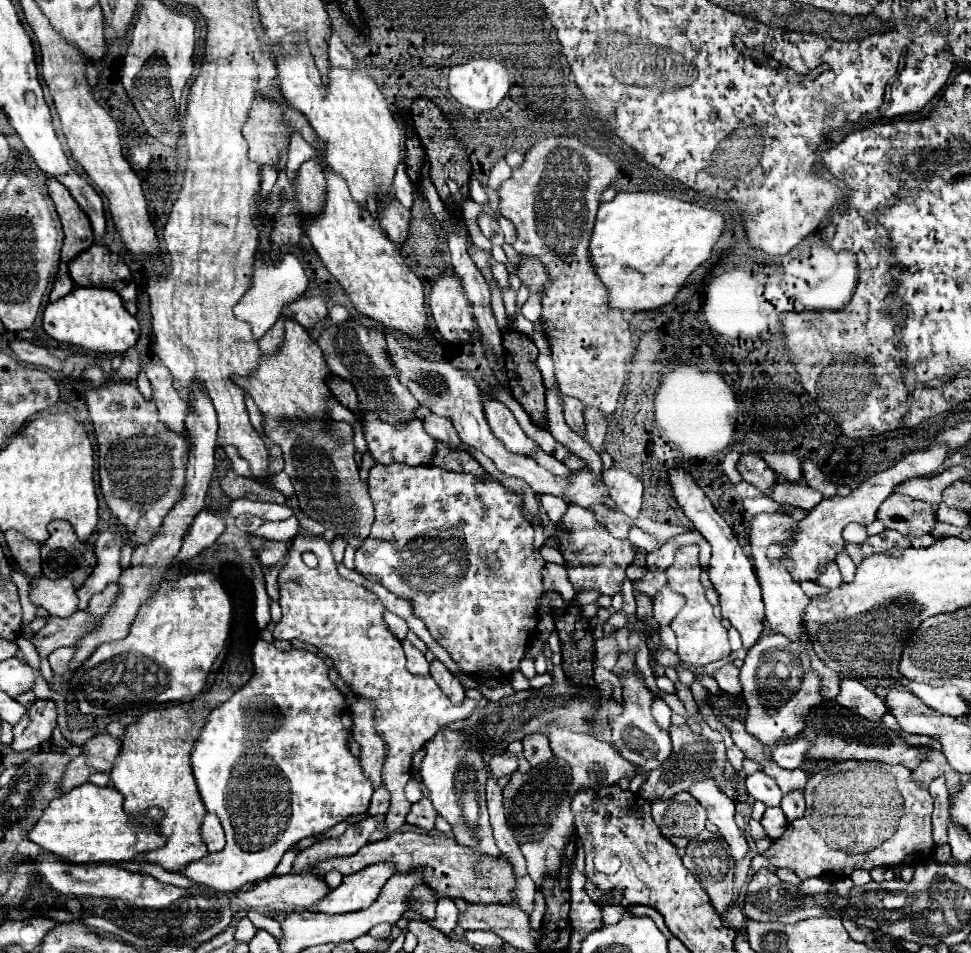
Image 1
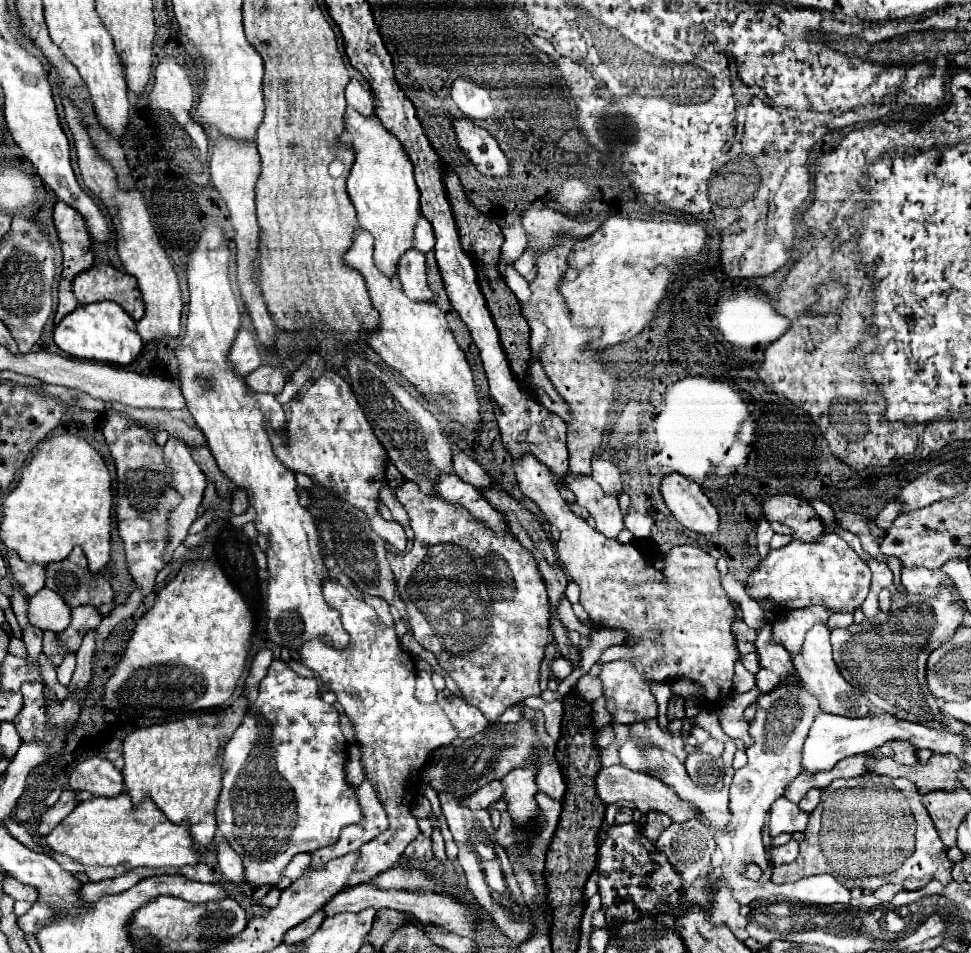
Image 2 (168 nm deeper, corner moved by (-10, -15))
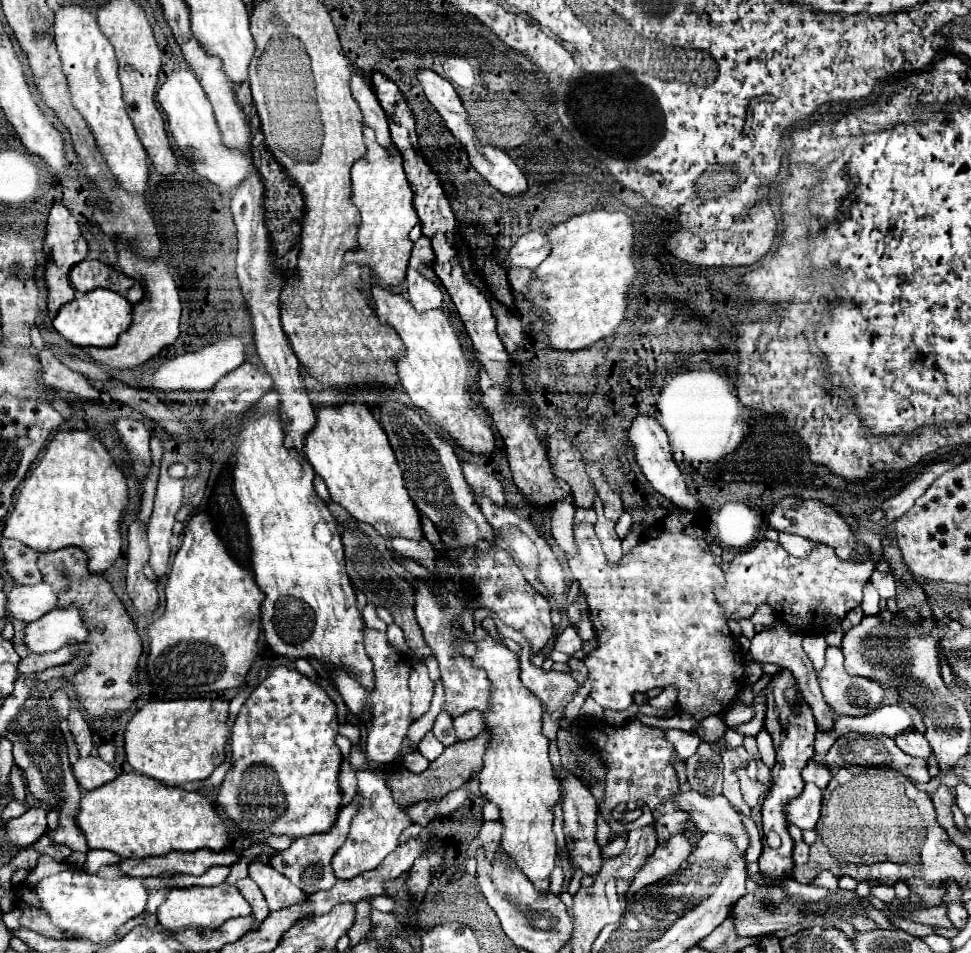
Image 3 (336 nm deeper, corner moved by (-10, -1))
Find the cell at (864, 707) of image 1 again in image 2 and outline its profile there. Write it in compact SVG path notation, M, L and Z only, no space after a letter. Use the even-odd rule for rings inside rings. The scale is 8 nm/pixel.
M890 741L890 743L882 745L876 753L892 757L894 761L898 761L902 765L914 765L914 763L918 763L916 749L912 745L908 745L908 741Z

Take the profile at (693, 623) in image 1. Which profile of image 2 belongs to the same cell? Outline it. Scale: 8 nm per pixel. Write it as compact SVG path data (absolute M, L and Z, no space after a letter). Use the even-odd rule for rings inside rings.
M532 455L514 461L520 489L530 497L550 525L560 529L556 553L564 573L580 587L580 605L590 621L604 629L626 631L624 645L632 655L604 663L600 671L602 695L616 703L612 721L632 725L655 718L658 706L650 683L690 679L702 687L706 699L724 699L732 693L734 677L734 607L722 591L716 559L692 545L678 545L662 559L648 561L634 545L606 539L576 517L560 497L554 475Z

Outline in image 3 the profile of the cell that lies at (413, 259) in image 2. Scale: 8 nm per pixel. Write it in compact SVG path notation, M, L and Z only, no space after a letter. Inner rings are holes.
M408 267L408 271L406 271L406 287L408 287L408 297L416 311L438 309L442 305L440 287L436 283L432 283L428 277L424 277L414 267Z

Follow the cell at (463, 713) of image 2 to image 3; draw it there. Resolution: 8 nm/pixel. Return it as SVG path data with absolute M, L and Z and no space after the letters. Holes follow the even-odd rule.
M466 711L454 717L454 729L458 739L472 739L484 729L484 715L482 711Z

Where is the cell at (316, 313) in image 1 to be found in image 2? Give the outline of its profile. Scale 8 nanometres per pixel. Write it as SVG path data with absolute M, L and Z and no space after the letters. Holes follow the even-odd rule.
M288 363L286 367L270 367L270 365L264 365L264 367L258 367L256 371L252 371L244 381L256 393L272 393L272 395L278 395L284 389L286 377L288 377L288 373L292 373L292 369L294 369L292 363Z

